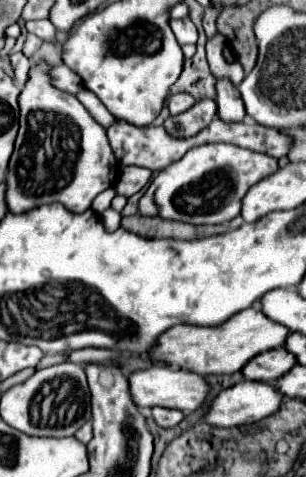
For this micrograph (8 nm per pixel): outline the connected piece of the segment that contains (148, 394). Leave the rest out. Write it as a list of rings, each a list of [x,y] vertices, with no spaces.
[[[152,366],[148,370],[138,370],[128,376],[130,382],[130,394],[138,406],[164,406],[164,408],[176,408],[182,412],[194,412],[202,408],[210,394],[210,384],[204,376],[188,370],[172,370],[172,368],[158,368]]]

